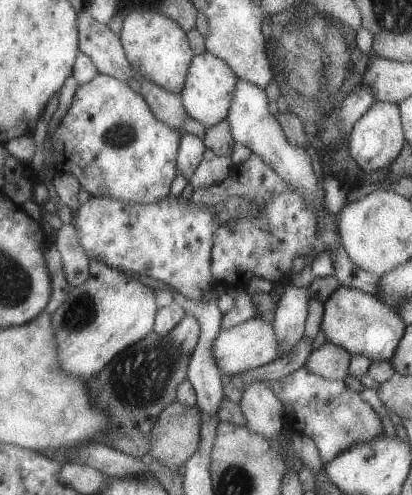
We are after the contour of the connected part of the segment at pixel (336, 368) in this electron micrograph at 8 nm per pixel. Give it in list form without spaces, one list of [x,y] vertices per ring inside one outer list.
[[[327,342],[319,349],[311,351],[305,366],[313,374],[344,381],[350,374],[351,356],[343,347]]]

